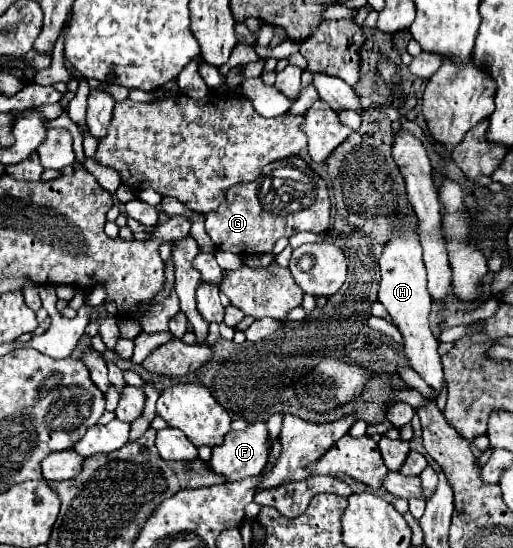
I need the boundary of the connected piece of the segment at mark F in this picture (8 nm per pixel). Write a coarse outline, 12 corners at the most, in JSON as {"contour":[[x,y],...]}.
{"contour":[[266,421],[230,431],[208,463],[228,481],[258,475],[270,455]]}

